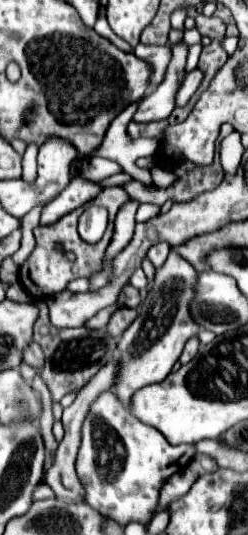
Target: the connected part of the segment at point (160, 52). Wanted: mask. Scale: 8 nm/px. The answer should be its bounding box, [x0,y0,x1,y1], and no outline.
[135,44,171,86]

